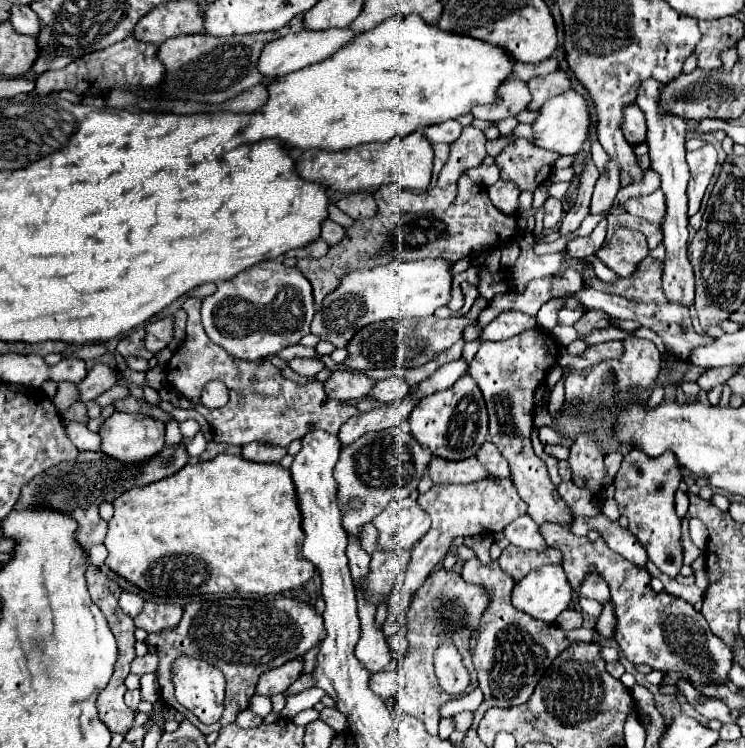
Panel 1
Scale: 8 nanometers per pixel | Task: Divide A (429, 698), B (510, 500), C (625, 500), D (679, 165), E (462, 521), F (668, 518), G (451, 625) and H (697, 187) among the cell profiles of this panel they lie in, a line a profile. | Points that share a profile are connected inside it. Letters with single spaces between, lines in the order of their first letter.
A G
B E
C F
D
H

